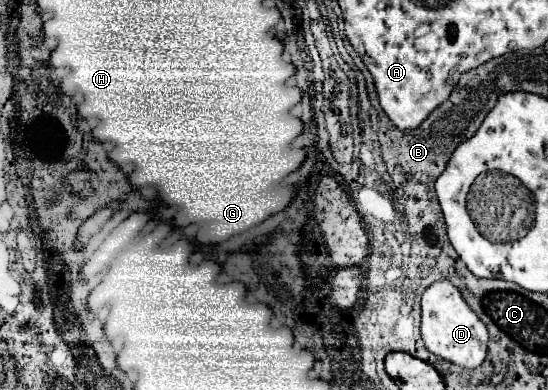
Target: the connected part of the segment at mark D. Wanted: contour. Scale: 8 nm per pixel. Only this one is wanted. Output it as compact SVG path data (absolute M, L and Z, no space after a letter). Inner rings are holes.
M448 280L434 282L422 294L422 340L436 356L470 370L478 368L488 352L486 324L482 324L482 320L462 298L460 290Z

